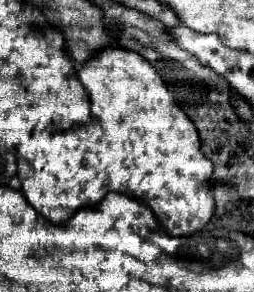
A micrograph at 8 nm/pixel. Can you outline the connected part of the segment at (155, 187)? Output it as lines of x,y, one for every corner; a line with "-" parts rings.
104,47
92,55
76,77
90,91
92,119
86,125
74,125
66,131
46,135
36,131
28,141
16,147
18,157
18,179
28,203
52,223
64,223
76,209
96,205
108,191
136,197
142,205
148,205
158,221
172,237
190,235
202,229
214,213
214,197
208,187
212,175
212,161
200,151
200,139
194,123
176,105
166,83
156,69
136,51
122,47

